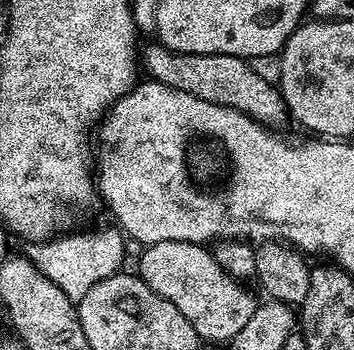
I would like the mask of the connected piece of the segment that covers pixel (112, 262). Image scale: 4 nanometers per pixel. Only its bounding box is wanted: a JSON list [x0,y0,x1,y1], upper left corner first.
[24,227,127,302]

